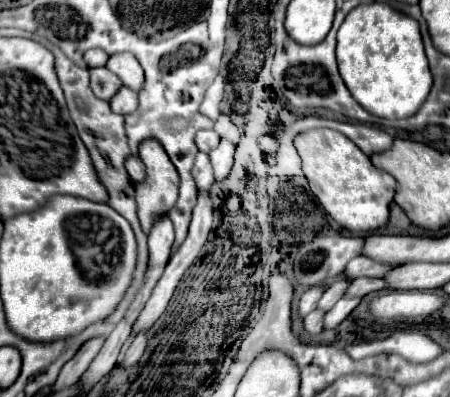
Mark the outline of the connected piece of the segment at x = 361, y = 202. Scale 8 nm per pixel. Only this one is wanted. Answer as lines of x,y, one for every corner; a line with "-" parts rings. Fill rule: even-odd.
309,130
295,138
295,148
303,160
303,172
311,192
325,212
345,230
373,232
389,222
389,204
395,196
395,178
377,170
371,160
341,132

